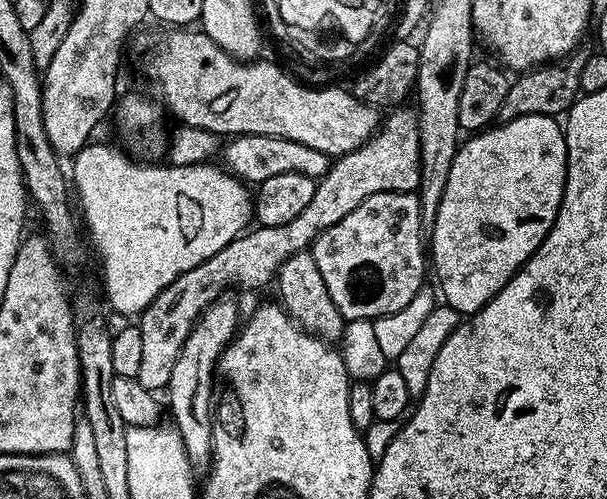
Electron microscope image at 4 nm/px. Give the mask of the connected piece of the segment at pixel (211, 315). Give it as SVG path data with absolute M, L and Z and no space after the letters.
M224 294L214 300L197 318L197 322L177 354L177 363L173 366L173 375L165 389L167 400L171 403L171 420L176 432L179 433L185 448L188 462L192 469L202 470L211 467L211 426L213 423L213 400L211 404L211 388L213 392L213 377L215 365L224 348L231 343L241 324L239 304L230 300L230 295Z

